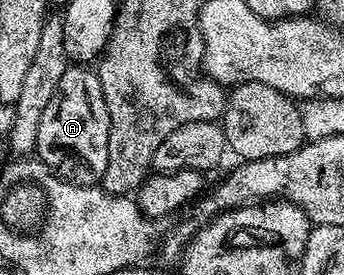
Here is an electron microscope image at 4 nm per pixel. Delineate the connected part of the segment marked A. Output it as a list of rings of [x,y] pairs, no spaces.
[[[71,65],[59,77],[59,85],[43,109],[37,134],[36,158],[56,169],[70,183],[84,187],[100,184],[107,169],[109,114],[103,97],[103,85],[96,70],[85,65]]]

